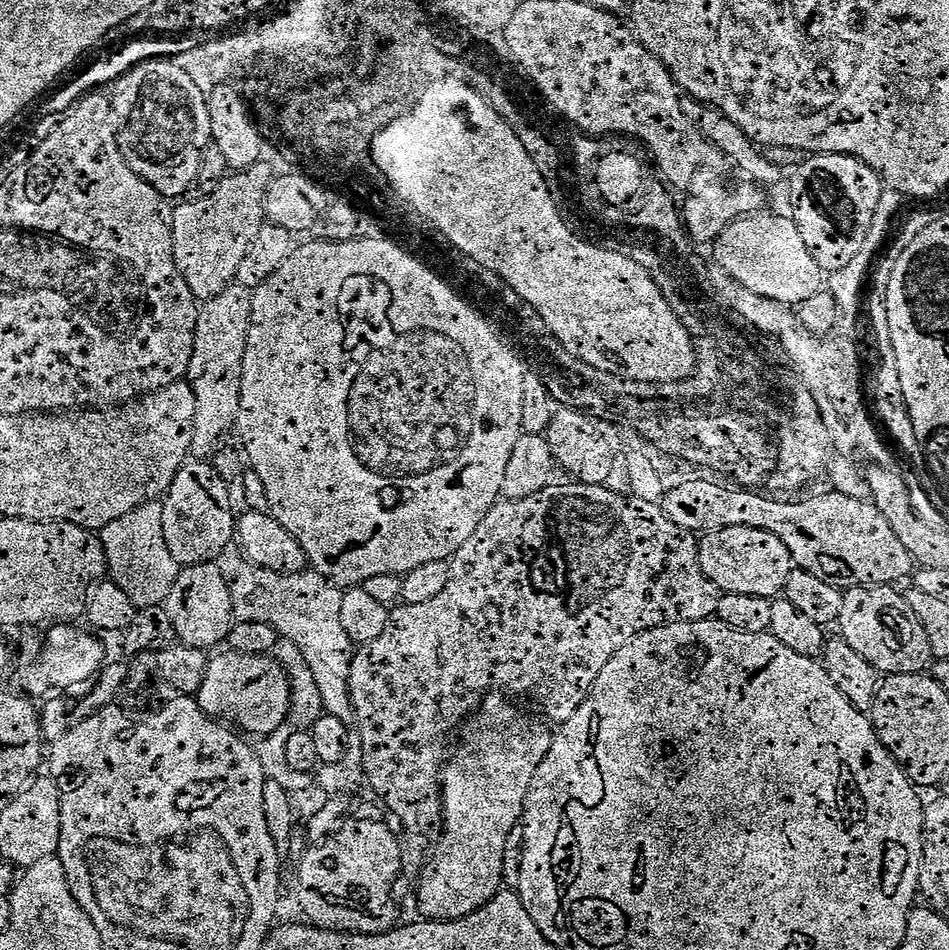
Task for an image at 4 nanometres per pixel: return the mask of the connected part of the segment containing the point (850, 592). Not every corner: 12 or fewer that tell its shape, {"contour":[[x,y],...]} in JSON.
{"contour":[[892,586],[847,589],[842,640],[885,677],[933,659]]}

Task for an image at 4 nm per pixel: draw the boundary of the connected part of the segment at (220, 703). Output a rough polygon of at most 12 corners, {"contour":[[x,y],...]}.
{"contour":[[213,655],[207,716],[252,738],[285,727],[292,690],[271,655]]}

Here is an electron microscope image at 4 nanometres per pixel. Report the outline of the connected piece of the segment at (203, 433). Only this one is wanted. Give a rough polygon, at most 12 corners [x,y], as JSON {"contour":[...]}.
{"contour":[[232,284],[198,314],[187,383],[192,456],[236,428],[253,289]]}

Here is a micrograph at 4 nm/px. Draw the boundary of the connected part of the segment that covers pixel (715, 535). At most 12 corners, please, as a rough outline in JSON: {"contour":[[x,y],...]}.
{"contour":[[750,526],[698,547],[724,594],[772,600],[794,569],[782,538]]}

